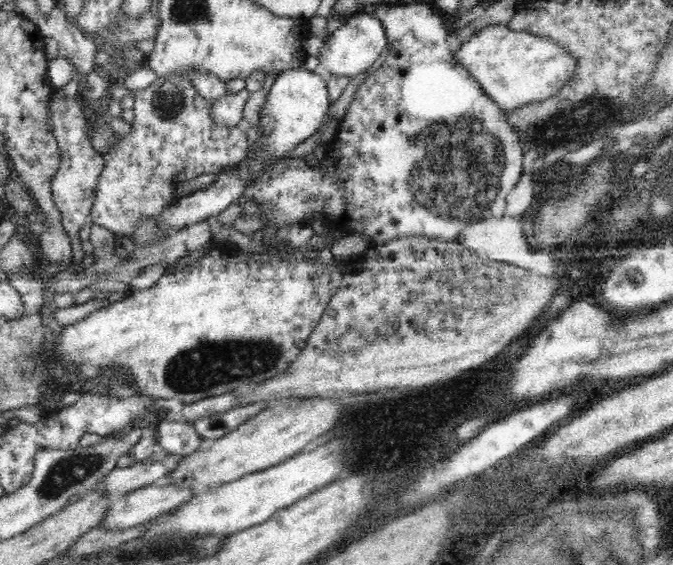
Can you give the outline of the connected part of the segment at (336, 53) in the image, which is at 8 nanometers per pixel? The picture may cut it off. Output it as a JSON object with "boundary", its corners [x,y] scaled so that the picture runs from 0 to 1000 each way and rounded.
{"boundary":[[[526,23],[513,32],[504,51],[481,67],[473,96],[475,117],[481,117],[496,135],[529,135],[547,124],[575,81],[575,67],[568,37],[545,23]]]}

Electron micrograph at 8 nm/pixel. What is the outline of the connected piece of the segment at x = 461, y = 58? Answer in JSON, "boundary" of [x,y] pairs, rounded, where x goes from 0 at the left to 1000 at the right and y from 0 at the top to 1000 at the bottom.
{"boundary":[[[725,44],[710,51],[695,73],[675,80],[675,103],[703,135],[730,173],[747,196],[762,196],[771,188],[802,181],[826,166],[850,136],[856,108],[840,90],[840,81],[823,78],[816,67],[793,64],[783,57],[762,55],[749,44]]]}

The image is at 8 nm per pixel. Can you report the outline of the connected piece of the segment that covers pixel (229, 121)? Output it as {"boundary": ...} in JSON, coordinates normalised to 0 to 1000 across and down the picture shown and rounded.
{"boundary":[[[367,158],[351,166],[336,166],[314,179],[314,207],[327,223],[351,225],[363,218],[360,195],[371,163]]]}

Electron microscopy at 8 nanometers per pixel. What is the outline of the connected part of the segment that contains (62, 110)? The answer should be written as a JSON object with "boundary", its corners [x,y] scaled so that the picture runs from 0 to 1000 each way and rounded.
{"boundary":[[[83,156],[76,175],[76,221],[89,267],[89,294],[74,324],[79,356],[91,375],[91,395],[107,423],[108,464],[119,473],[126,455],[117,419],[120,400],[134,393],[146,310],[155,297],[152,274],[140,265],[134,241],[131,205],[125,202],[117,170],[94,173]]]}

